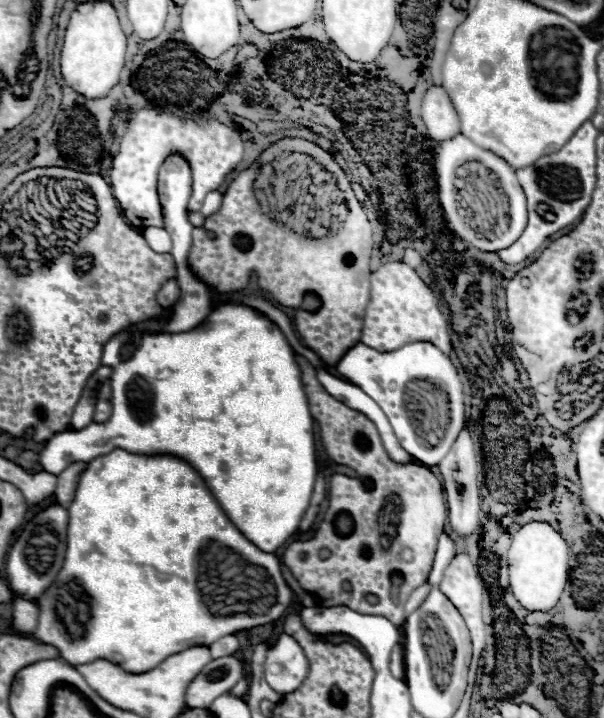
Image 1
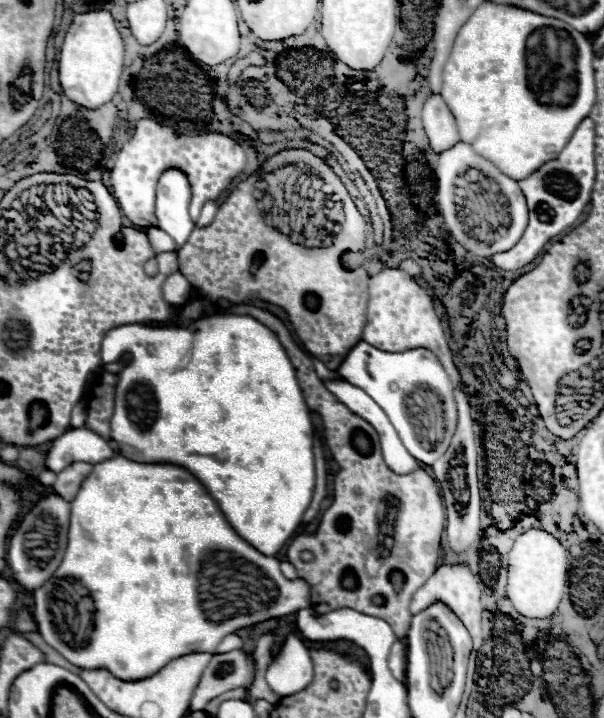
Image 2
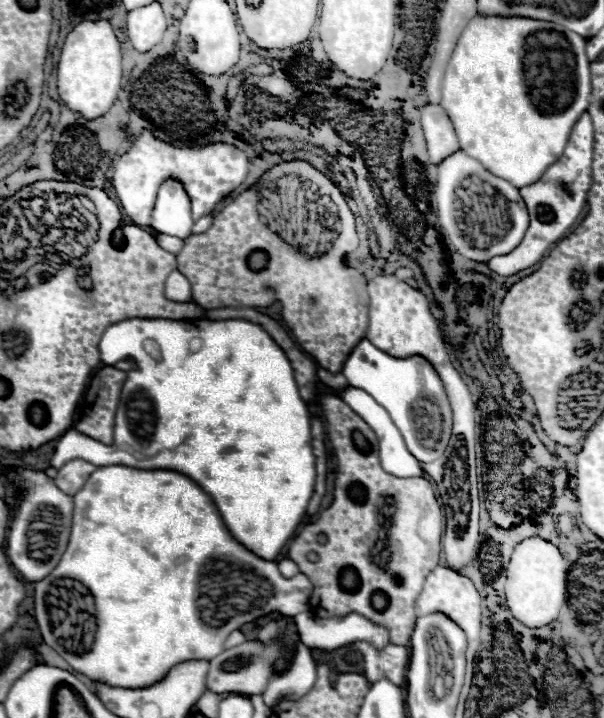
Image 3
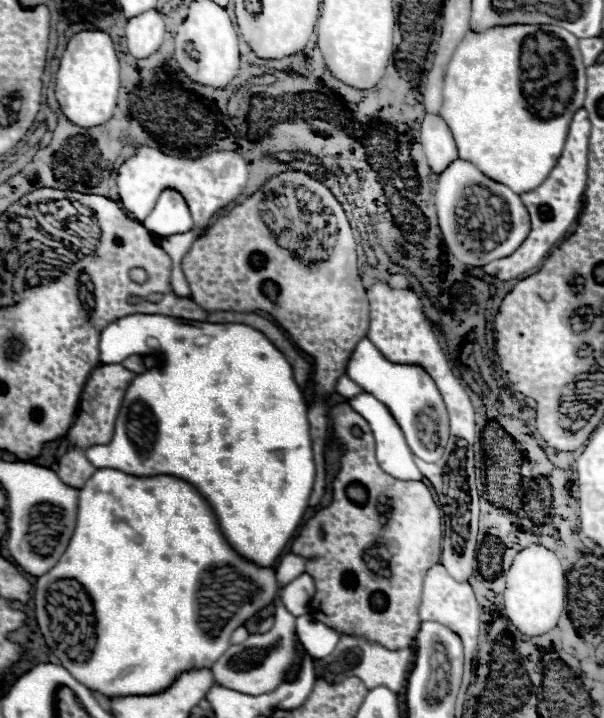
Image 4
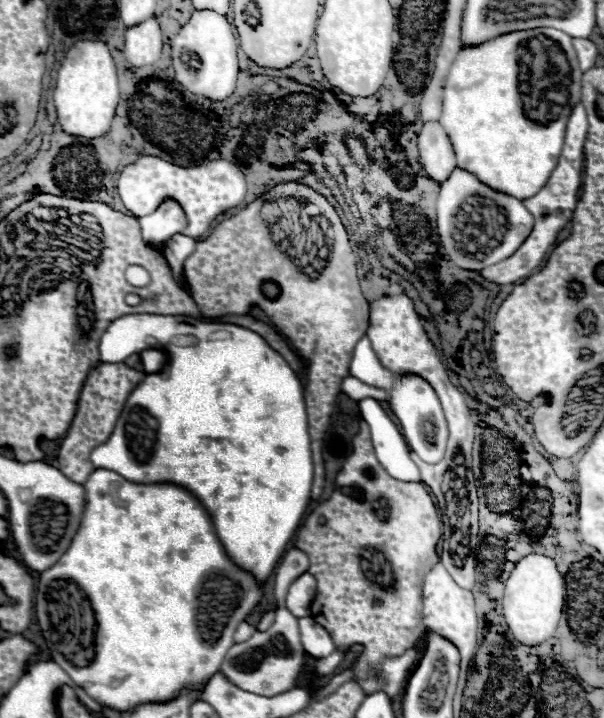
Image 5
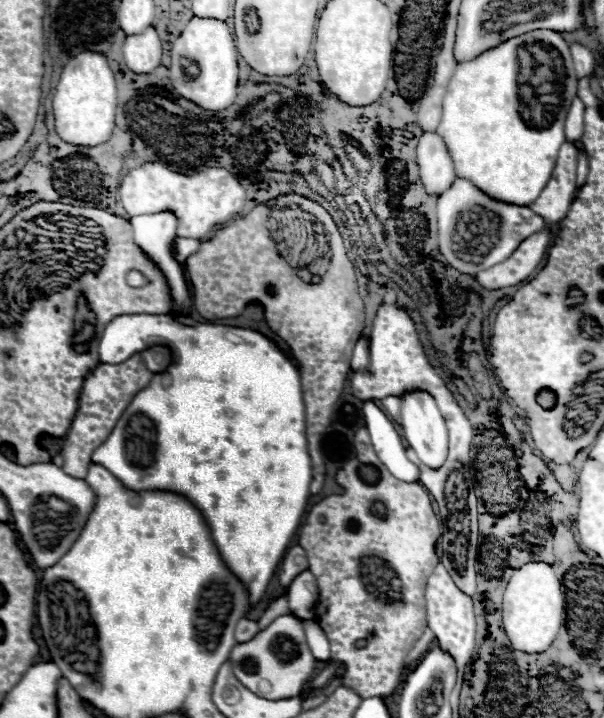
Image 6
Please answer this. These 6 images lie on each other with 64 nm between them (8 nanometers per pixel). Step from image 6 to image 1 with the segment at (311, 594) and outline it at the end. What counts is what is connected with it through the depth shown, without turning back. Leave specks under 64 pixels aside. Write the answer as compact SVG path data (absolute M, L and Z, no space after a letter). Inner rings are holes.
M122 448L112 450L106 456L98 456L92 462L88 462L88 468L80 474L78 486L76 486L76 496L68 508L68 548L66 548L66 558L64 558L64 566L58 572L58 582L60 584L68 584L68 582L78 582L82 586L82 590L90 596L90 620L84 628L84 634L74 640L72 634L66 630L66 626L62 624L58 612L44 612L44 606L48 608L48 602L52 602L52 590L46 596L46 602L38 602L40 608L40 622L38 628L32 632L32 636L44 644L52 644L62 652L62 658L70 664L88 664L96 658L106 658L112 660L114 664L120 664L124 670L130 672L146 672L156 668L162 660L166 660L170 654L176 654L184 648L190 646L210 646L212 642L216 642L218 638L226 636L226 634L234 634L238 630L248 630L254 626L264 626L268 622L278 620L288 606L296 600L296 594L290 590L290 586L286 584L286 580L282 578L280 572L280 558L276 558L274 554L262 552L260 548L256 548L250 540L246 540L244 534L240 534L240 530L228 520L228 516L224 514L224 510L220 508L220 504L214 500L212 492L208 490L208 486L204 484L202 476L198 472L194 472L194 468L176 458L176 456L168 456L168 454L154 454L154 456L144 456L144 454L130 454Z

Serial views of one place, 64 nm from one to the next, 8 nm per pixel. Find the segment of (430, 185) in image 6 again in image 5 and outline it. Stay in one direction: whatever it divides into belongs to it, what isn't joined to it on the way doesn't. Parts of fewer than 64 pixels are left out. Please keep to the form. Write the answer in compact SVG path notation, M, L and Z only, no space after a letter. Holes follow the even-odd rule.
M426 122L418 136L422 164L432 180L444 182L456 166L456 154L440 122Z

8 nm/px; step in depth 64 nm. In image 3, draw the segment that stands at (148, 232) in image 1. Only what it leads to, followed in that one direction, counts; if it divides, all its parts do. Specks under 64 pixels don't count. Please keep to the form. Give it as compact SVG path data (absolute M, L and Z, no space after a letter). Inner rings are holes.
M160 232L154 234L154 240L156 240L156 244L160 248L164 248L166 252L172 252L172 254L178 254L180 248L182 248L182 244L184 244L184 240L174 238L174 236L168 236L168 234L160 234Z

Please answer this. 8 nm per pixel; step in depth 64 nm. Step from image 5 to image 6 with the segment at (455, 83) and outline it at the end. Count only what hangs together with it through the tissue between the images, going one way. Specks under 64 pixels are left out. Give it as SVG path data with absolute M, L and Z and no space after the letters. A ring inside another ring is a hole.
M532 30L514 36L468 62L456 64L444 94L444 112L438 134L448 146L458 176L468 178L492 198L528 206L540 196L544 184L550 180L558 150L564 144L564 120L576 96L578 80L566 40L554 30Z

